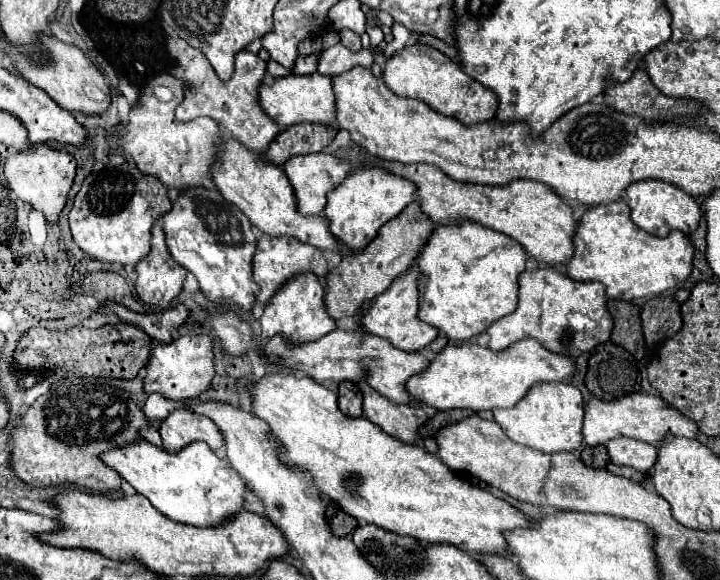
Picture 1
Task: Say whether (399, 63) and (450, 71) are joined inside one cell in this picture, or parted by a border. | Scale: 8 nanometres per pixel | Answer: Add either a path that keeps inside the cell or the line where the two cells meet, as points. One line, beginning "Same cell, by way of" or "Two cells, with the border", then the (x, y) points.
Same cell, by way of (423, 78)

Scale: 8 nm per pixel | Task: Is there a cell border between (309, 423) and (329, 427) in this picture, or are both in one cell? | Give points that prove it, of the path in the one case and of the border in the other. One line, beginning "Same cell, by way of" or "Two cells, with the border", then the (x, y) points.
Same cell, by way of (312, 426)

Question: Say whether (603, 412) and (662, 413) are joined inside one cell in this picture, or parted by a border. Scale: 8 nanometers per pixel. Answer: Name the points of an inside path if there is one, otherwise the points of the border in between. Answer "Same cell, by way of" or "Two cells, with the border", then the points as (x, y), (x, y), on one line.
Same cell, by way of (630, 418)

